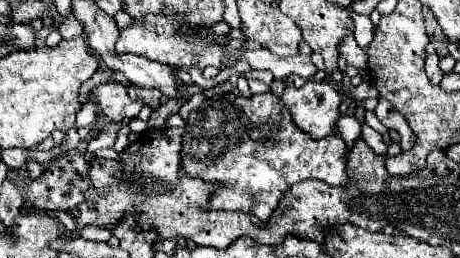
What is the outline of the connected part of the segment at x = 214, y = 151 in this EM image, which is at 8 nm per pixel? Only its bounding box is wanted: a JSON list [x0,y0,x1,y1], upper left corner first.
[180,93,346,221]

